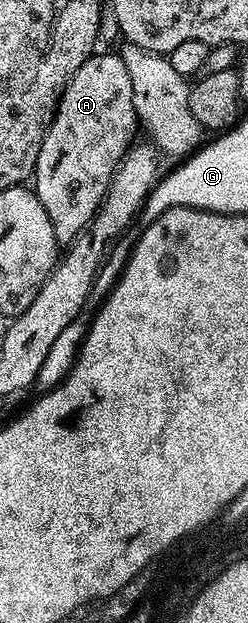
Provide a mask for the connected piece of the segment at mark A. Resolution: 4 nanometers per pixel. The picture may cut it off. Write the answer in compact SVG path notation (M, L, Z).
M118 53L91 55L64 89L32 176L33 193L52 221L58 244L69 245L94 220L118 166L136 142L137 131L140 124L132 99L132 80L124 61Z

